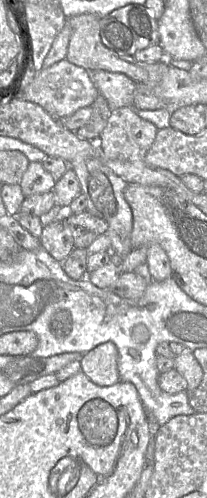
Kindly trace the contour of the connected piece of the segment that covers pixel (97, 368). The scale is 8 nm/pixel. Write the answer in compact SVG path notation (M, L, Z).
M100 344L83 355L81 367L84 374L98 386L111 386L120 381L118 350L115 344Z

